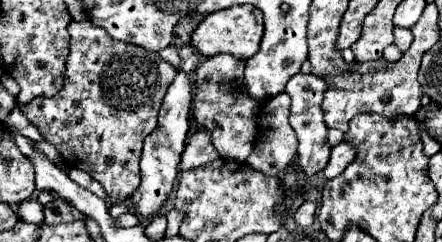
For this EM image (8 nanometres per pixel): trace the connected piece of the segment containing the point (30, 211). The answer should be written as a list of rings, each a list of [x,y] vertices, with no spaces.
[[[32,197],[32,199],[26,199],[24,203],[20,203],[18,207],[18,217],[26,223],[36,223],[36,225],[42,225],[44,221],[44,213],[42,213],[42,205]]]

